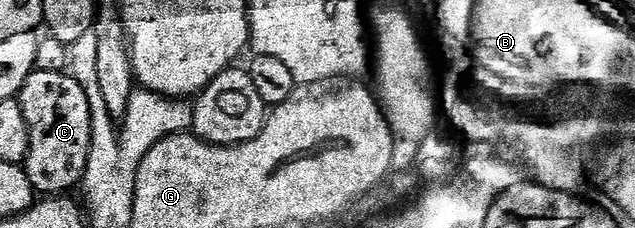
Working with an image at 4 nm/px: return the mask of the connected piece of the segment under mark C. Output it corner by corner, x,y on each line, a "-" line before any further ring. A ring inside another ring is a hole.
36,69
20,88
19,102
30,131
30,151
24,170
40,195
64,195
81,184
92,146
88,93
74,76

